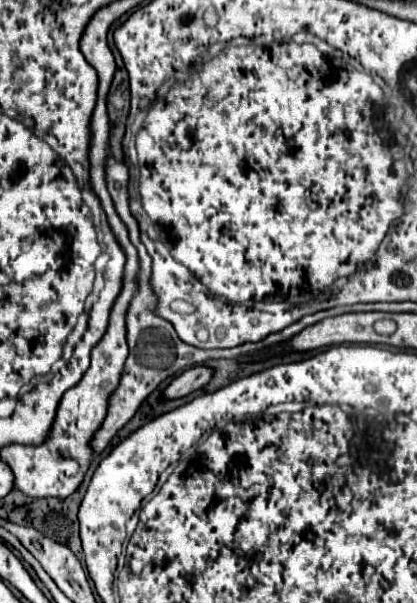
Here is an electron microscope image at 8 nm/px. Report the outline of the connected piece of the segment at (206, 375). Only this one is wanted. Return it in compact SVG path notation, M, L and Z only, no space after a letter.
M194 366L182 372L178 378L170 382L170 386L164 390L164 398L182 398L202 386L206 386L214 376L214 368L208 366Z

